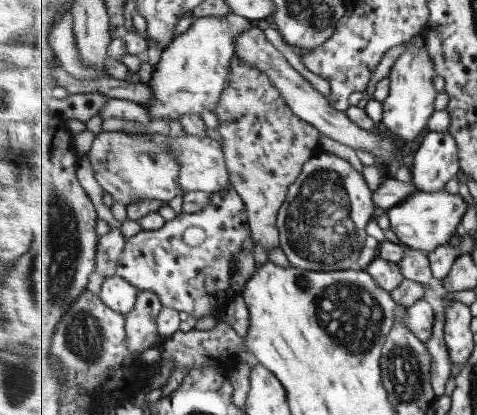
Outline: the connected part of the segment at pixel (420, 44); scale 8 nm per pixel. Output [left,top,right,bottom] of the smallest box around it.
[381,32,437,142]

